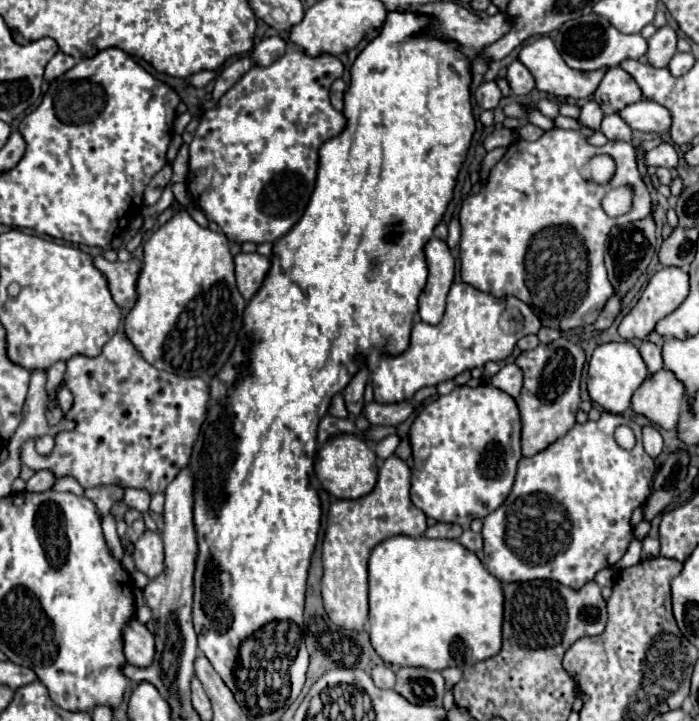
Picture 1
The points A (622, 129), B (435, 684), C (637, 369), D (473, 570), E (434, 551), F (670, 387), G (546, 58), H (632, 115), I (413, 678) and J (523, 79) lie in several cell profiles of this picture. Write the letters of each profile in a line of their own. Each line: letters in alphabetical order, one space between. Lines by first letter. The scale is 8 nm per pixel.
A
B I
C
D E
F
G
H
J

